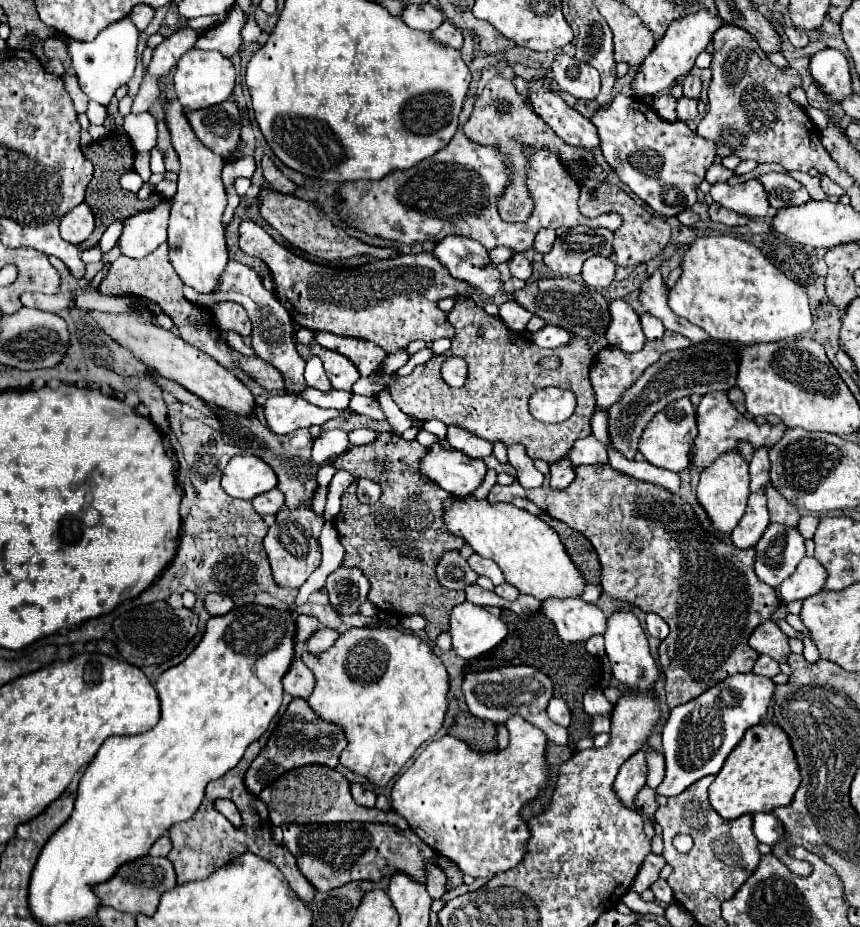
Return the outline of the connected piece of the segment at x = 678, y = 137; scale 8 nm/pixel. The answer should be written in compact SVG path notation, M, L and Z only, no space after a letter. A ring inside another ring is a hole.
M616 95L608 107L600 107L590 119L600 135L600 147L606 163L616 171L620 181L630 187L642 201L646 201L656 213L674 217L684 209L690 209L696 203L696 189L704 181L704 173L714 163L716 145L698 133L690 131L682 121L662 121L652 107L644 107L644 103L636 97Z

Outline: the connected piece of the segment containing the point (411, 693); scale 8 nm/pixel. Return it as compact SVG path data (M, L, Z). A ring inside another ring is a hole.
M352 627L342 633L328 651L320 655L304 651L302 661L312 669L316 677L316 687L308 697L310 707L322 719L338 723L346 733L348 745L340 755L340 763L346 769L368 777L374 785L384 787L394 775L400 773L414 751L442 729L448 711L450 681L442 659L434 653L428 639L398 629Z

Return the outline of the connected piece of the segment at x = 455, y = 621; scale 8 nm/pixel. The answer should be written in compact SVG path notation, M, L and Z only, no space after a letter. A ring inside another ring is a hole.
M464 601L450 613L450 633L454 651L462 659L474 659L494 649L508 635L508 627L484 607Z

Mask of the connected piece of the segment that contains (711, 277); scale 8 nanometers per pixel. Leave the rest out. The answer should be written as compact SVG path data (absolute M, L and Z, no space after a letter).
M712 235L696 239L682 255L682 275L668 291L670 309L686 317L690 323L702 327L712 339L736 341L744 345L782 341L796 337L812 327L812 313L808 307L808 295L798 283L792 283L780 269L776 269L758 247L732 235Z

